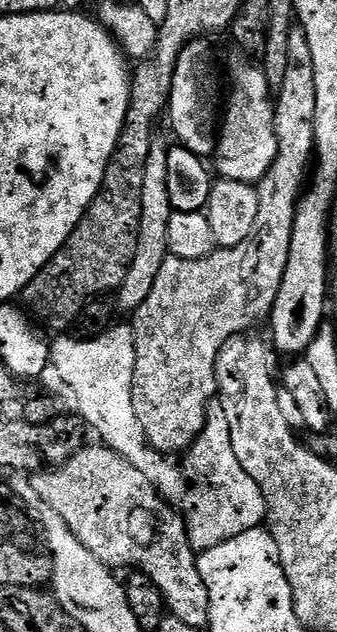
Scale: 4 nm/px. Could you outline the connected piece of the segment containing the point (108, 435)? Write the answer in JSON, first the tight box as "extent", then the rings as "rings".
{"extent":[50,326,266,553],"rings":[[[113,326],[95,338],[71,340],[68,334],[61,336],[64,336],[61,340],[51,341],[50,364],[54,372],[56,368],[61,382],[72,391],[85,425],[104,439],[101,440],[103,447],[122,454],[126,462],[150,478],[157,492],[184,517],[188,537],[197,553],[233,540],[235,536],[265,523],[266,498],[254,479],[242,470],[242,462],[238,462],[230,443],[226,410],[222,410],[218,402],[208,405],[208,422],[192,447],[183,453],[181,460],[184,461],[179,464],[175,455],[157,452],[148,445],[138,414],[134,414],[132,383],[136,351],[131,327]]]}

